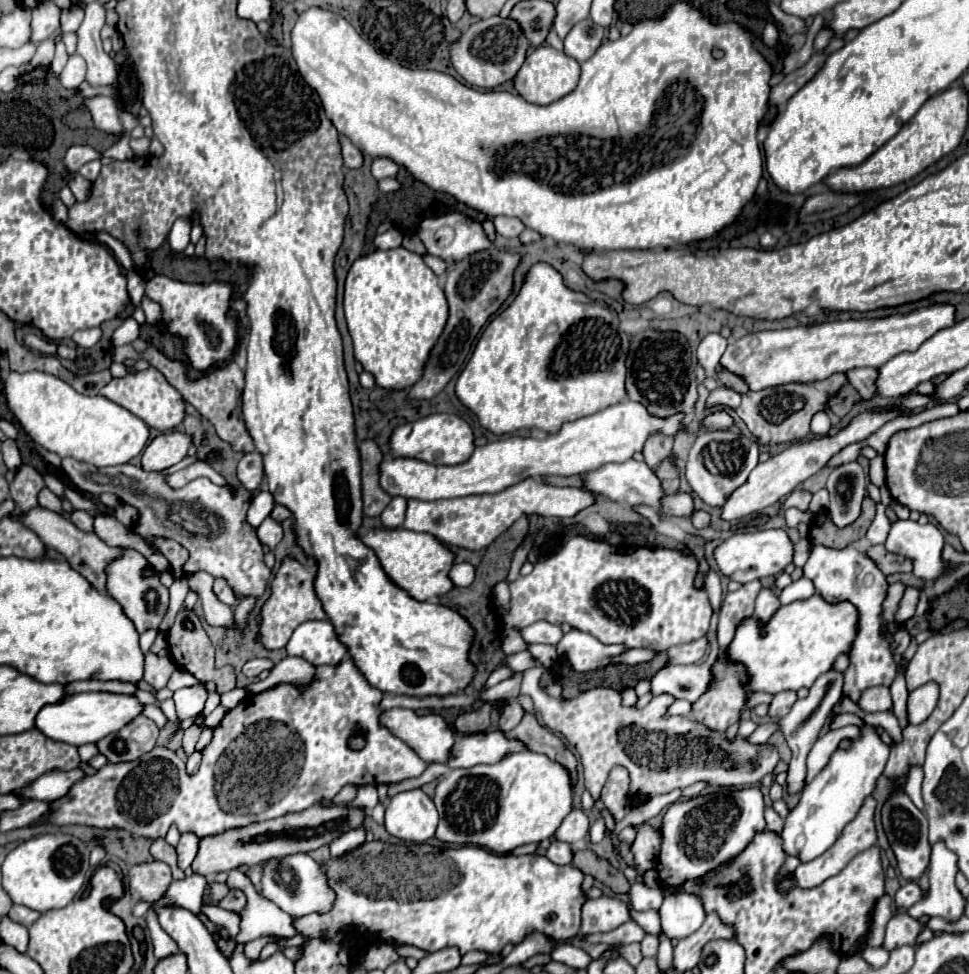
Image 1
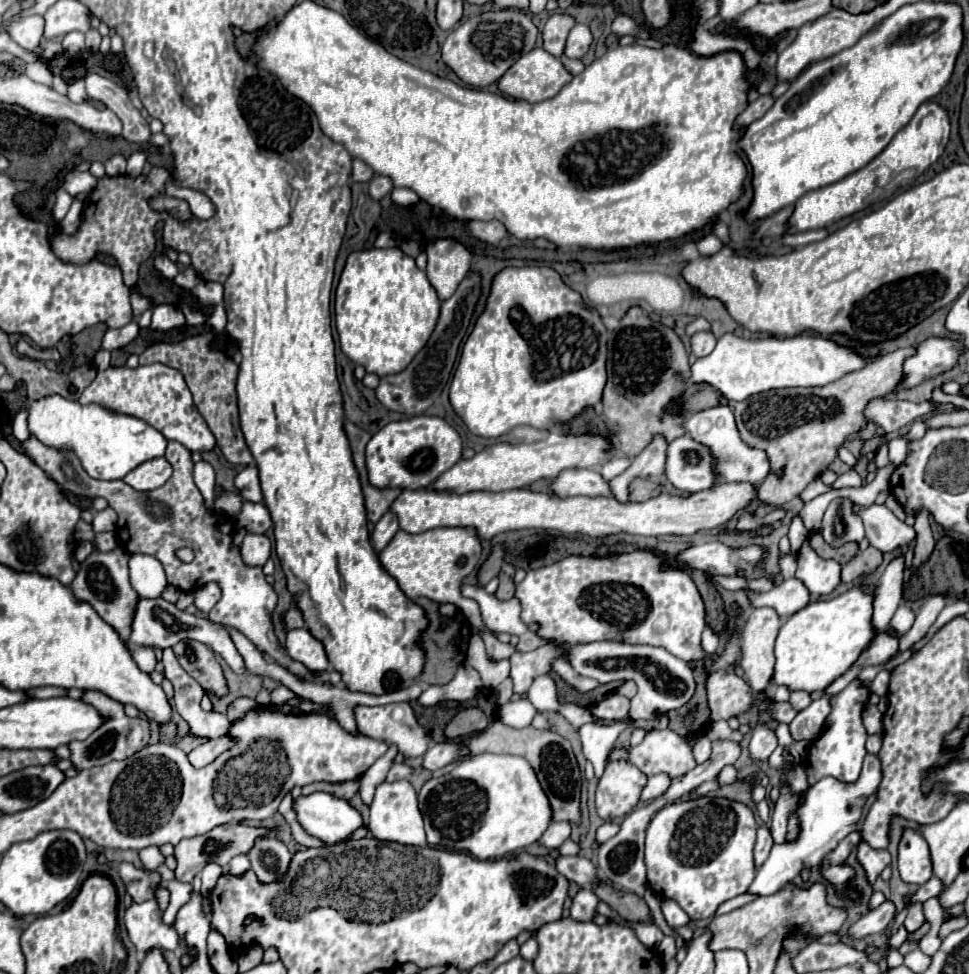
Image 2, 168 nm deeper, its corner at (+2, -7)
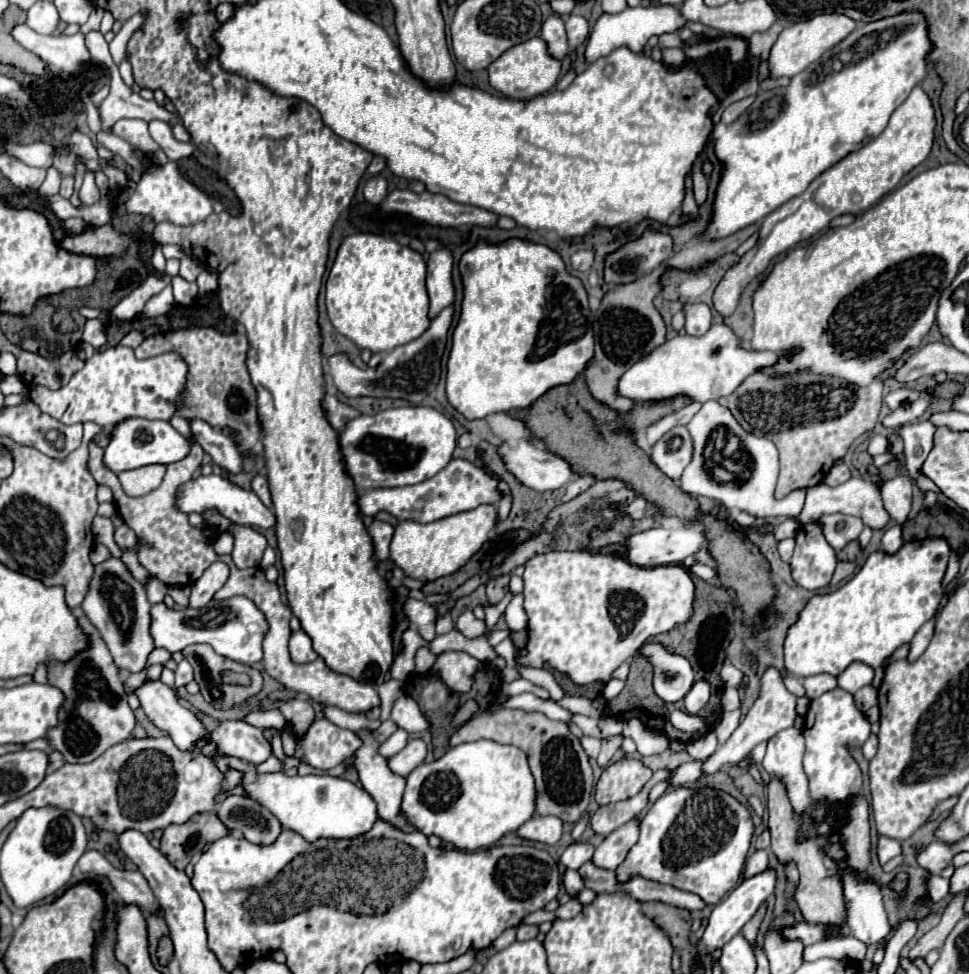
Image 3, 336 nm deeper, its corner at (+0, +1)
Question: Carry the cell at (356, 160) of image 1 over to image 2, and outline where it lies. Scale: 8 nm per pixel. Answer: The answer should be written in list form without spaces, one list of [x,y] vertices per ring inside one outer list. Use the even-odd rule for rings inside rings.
[[[353,159],[353,169],[351,169],[351,179],[353,181],[369,181],[373,177],[373,169],[363,163],[361,159]]]

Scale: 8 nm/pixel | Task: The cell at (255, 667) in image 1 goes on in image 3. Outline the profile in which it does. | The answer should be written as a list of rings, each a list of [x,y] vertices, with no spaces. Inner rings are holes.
[[[229,597],[223,601],[209,601],[205,609],[167,609],[165,603],[157,603],[151,607],[151,635],[155,639],[157,647],[163,647],[171,653],[183,651],[187,645],[193,643],[207,643],[211,645],[219,655],[253,665],[263,659],[263,639],[269,631],[269,625],[265,621],[265,615],[257,609],[253,601],[247,597]]]

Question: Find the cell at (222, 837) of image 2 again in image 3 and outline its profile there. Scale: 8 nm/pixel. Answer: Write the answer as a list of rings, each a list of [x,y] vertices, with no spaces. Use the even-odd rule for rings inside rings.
[[[197,813],[197,817],[191,817],[181,825],[165,827],[159,851],[173,863],[173,867],[183,871],[193,855],[201,853],[207,843],[225,835],[229,835],[229,829],[225,829],[215,813]]]

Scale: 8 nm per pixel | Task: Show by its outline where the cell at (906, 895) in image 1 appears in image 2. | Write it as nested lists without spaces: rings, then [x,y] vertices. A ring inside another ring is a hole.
[[[885,901],[883,905],[879,905],[877,909],[873,909],[871,913],[863,915],[849,931],[847,935],[849,937],[855,937],[855,939],[861,939],[861,937],[867,937],[867,935],[873,935],[873,933],[881,933],[895,917],[895,903],[893,901]]]

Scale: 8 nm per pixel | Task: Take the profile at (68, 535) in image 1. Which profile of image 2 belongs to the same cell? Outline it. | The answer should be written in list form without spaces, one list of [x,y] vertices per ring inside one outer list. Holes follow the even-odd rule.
[[[121,547],[113,549],[111,553],[93,551],[81,565],[79,571],[71,583],[71,589],[77,599],[87,601],[95,607],[95,611],[101,615],[103,621],[107,621],[123,639],[129,637],[129,625],[133,619],[133,609],[139,599],[139,595],[133,591],[129,583],[129,553]]]

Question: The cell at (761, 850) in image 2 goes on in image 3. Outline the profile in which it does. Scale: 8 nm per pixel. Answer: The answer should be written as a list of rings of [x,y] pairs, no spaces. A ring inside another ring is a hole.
[[[755,851],[755,853],[749,857],[747,865],[745,865],[743,877],[749,879],[749,877],[753,877],[753,875],[757,875],[757,873],[763,873],[765,869],[767,869],[767,851]]]

